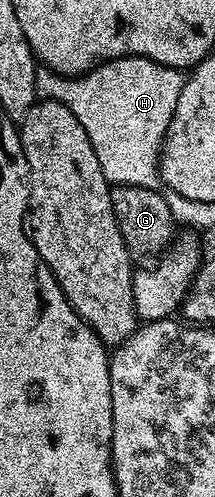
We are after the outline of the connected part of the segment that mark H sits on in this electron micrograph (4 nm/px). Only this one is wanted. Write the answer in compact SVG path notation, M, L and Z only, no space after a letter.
M111 58L108 62L99 62L94 69L85 74L67 76L55 74L49 68L40 68L36 72L36 88L43 99L55 98L64 104L80 120L84 132L88 132L88 140L92 140L92 148L96 152L96 160L100 160L100 168L106 181L114 186L148 186L159 185L158 155L162 141L166 138L166 129L176 112L176 100L180 100L180 92L184 81L183 71L174 70L159 62L147 58Z

